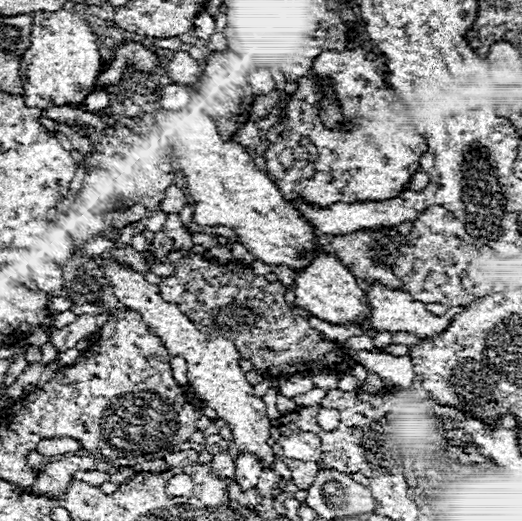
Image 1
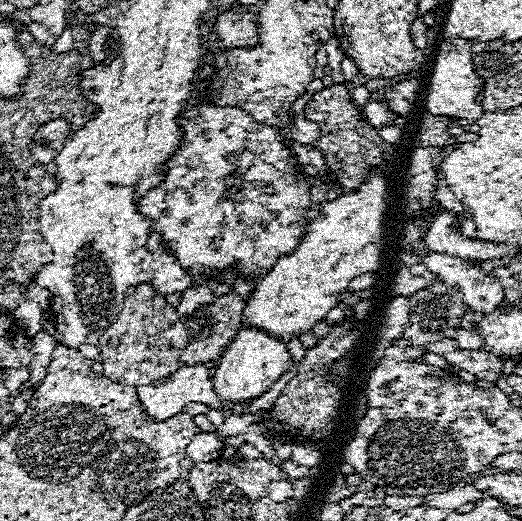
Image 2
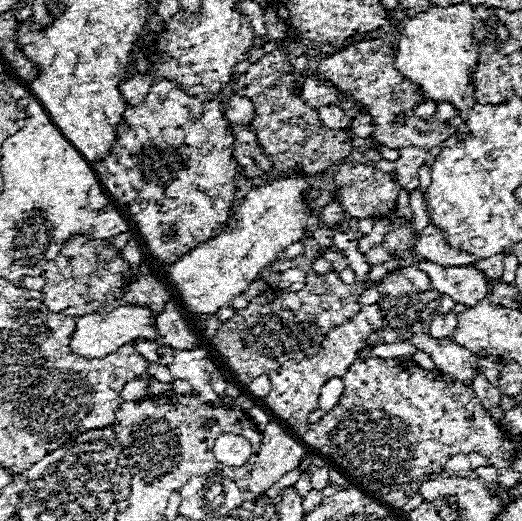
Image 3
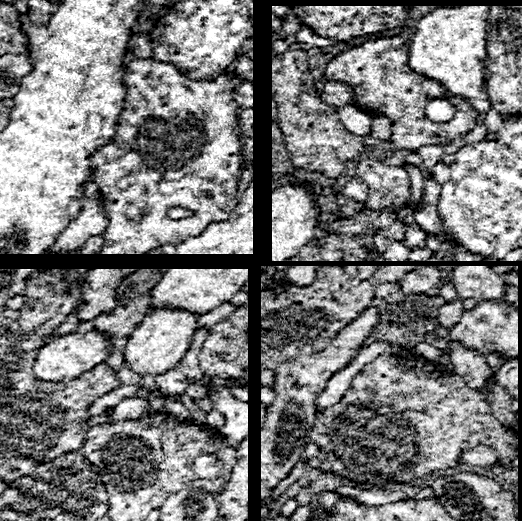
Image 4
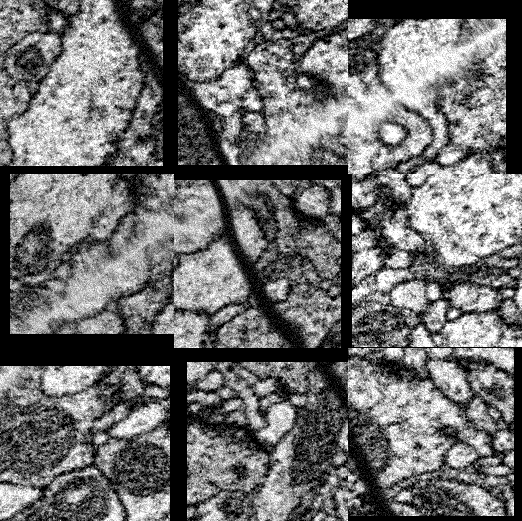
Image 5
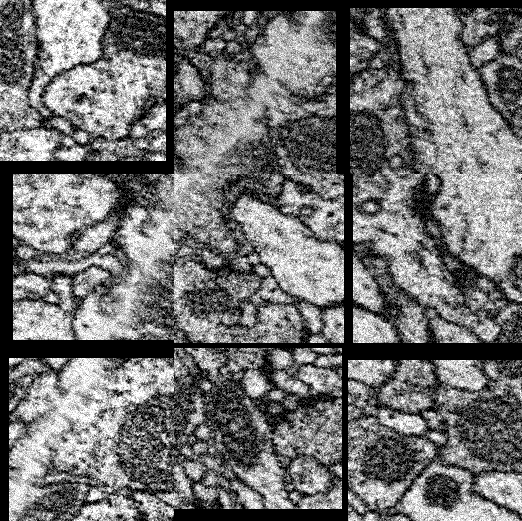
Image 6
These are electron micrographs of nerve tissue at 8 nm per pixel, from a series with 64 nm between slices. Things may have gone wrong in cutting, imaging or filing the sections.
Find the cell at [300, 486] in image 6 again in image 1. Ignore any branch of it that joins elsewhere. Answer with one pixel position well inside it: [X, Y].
[335, 496]

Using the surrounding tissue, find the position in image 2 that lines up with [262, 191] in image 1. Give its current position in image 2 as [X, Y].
[313, 242]

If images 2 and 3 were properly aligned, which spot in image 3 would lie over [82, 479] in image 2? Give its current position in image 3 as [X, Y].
[17, 405]

